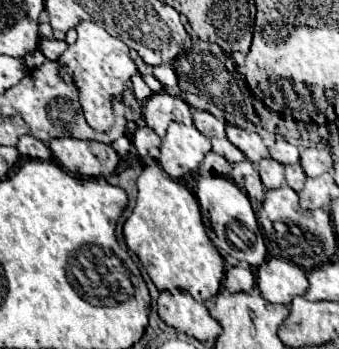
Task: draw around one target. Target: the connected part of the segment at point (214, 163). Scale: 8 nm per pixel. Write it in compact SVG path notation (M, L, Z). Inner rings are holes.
M209 151L199 167L199 173L207 173L207 175L229 175L231 173L231 163L227 159L223 159L221 155Z

